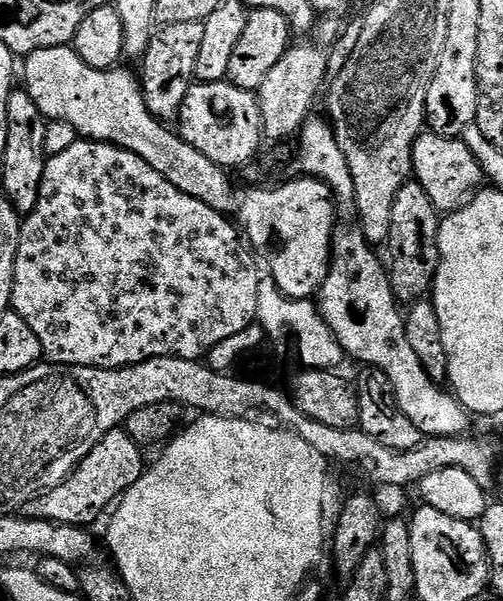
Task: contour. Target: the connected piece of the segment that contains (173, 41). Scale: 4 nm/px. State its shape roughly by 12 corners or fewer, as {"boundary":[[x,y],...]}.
{"boundary":[[160,26],[141,56],[145,105],[178,120],[205,29]]}

